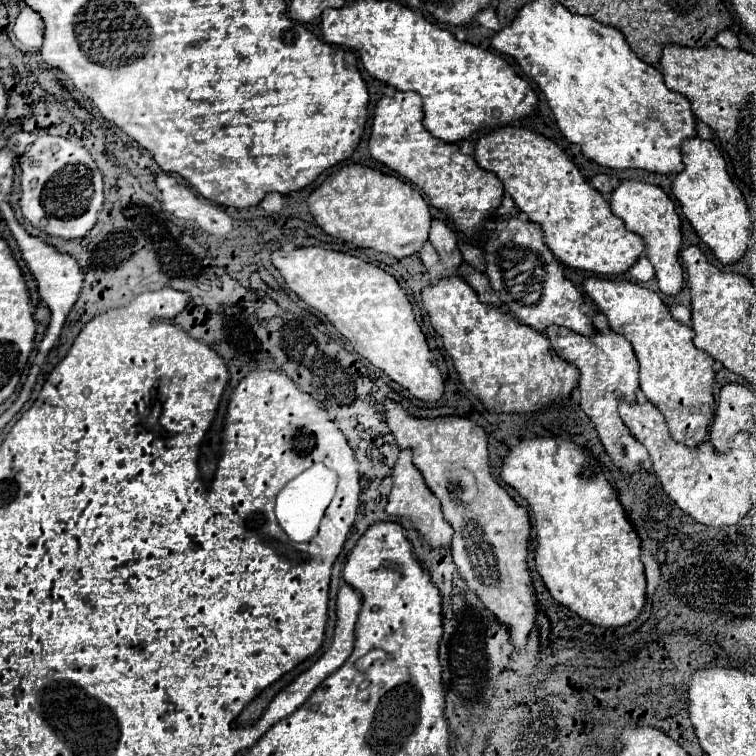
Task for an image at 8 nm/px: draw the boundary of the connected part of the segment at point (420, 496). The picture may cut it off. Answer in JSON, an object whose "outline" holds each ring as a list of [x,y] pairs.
{"outline":[[[402,450],[400,452],[398,462],[394,466],[394,472],[392,472],[392,480],[394,480],[394,484],[392,484],[392,492],[388,496],[386,512],[394,514],[394,516],[406,516],[406,518],[410,518],[412,524],[422,534],[424,542],[428,542],[430,546],[434,546],[434,548],[446,548],[446,546],[450,546],[452,526],[442,516],[440,500],[432,494],[432,490],[426,486],[426,482],[422,478],[422,474],[412,464],[412,450]]]}

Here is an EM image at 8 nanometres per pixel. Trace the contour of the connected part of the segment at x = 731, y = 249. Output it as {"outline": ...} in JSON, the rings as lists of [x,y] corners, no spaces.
{"outline":[[[700,136],[688,138],[682,142],[680,152],[682,152],[684,170],[676,174],[672,182],[672,192],[678,198],[684,216],[694,226],[702,242],[708,248],[712,248],[714,256],[720,262],[732,264],[746,252],[754,234],[754,220],[742,198],[742,192],[732,182],[726,168],[726,160],[720,154],[720,150],[714,146],[712,138],[708,140]]]}

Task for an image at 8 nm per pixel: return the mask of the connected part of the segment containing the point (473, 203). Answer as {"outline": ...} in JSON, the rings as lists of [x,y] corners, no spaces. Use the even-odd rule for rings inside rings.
{"outline":[[[394,90],[392,96],[384,94],[378,100],[368,148],[374,160],[416,184],[432,200],[432,206],[448,214],[462,232],[474,234],[480,230],[482,220],[500,206],[504,188],[498,176],[480,168],[472,156],[464,156],[456,142],[442,142],[422,126],[422,98],[416,92]],[[440,144],[444,144],[444,150],[436,150]]]}

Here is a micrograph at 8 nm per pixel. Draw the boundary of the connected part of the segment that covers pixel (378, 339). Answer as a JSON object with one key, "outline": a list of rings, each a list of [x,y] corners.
{"outline":[[[304,246],[290,252],[280,248],[270,254],[270,260],[288,288],[308,306],[322,312],[334,328],[352,342],[360,356],[370,360],[420,400],[436,402],[442,396],[444,378],[432,362],[432,352],[416,322],[408,296],[394,276],[356,256],[326,250],[322,246]]]}

